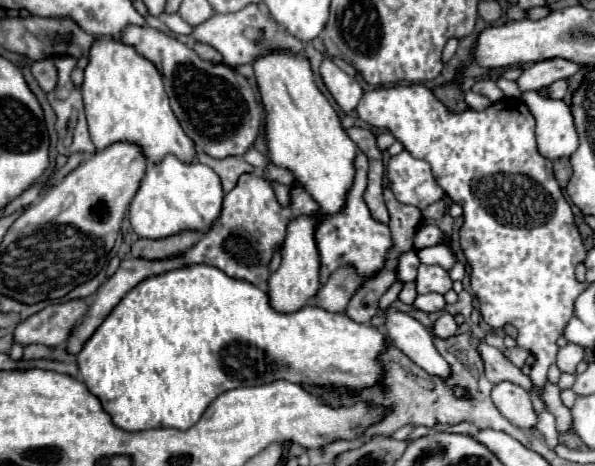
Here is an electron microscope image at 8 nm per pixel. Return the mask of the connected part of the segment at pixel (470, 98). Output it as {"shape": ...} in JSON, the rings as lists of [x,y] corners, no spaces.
{"shape":[[[466,92],[466,104],[472,108],[472,110],[484,110],[484,108],[488,108],[492,102],[486,98],[486,96],[480,96],[480,94],[476,94],[476,92]]]}

